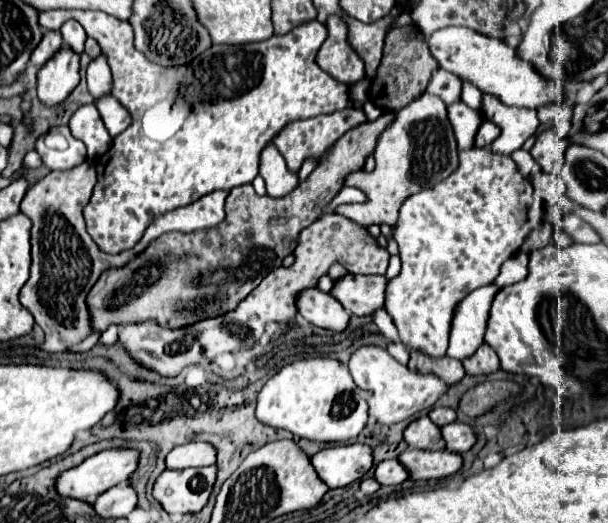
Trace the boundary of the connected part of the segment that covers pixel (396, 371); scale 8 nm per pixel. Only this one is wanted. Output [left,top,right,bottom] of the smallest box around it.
[347,344,447,424]

